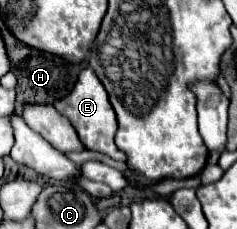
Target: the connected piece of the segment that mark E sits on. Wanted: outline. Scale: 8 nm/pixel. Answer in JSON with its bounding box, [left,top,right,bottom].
[54,68,126,160]

